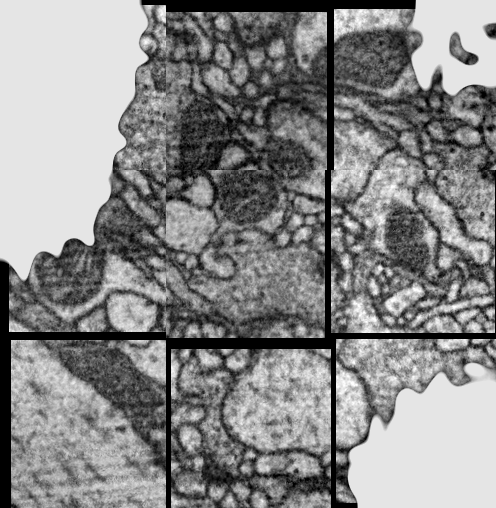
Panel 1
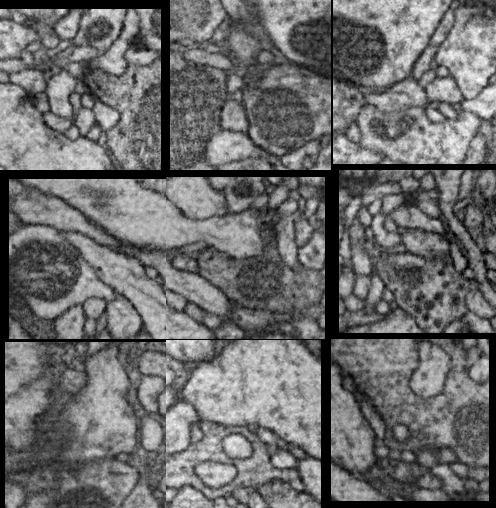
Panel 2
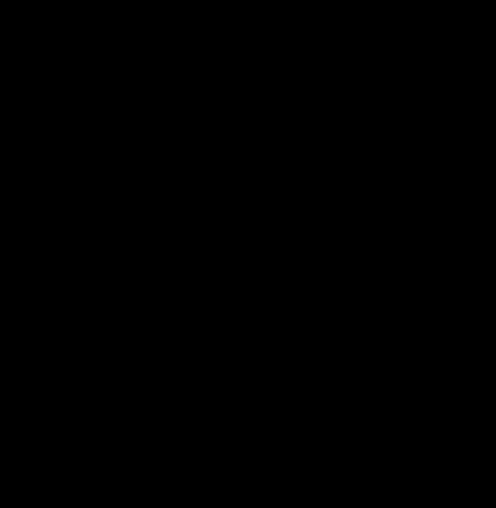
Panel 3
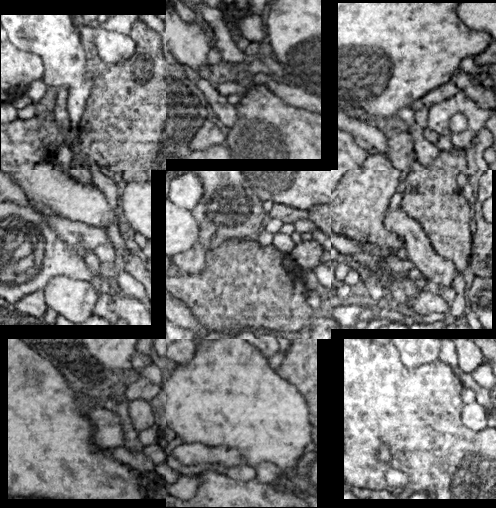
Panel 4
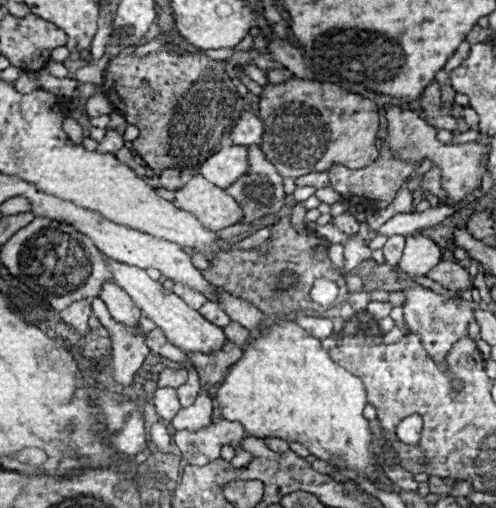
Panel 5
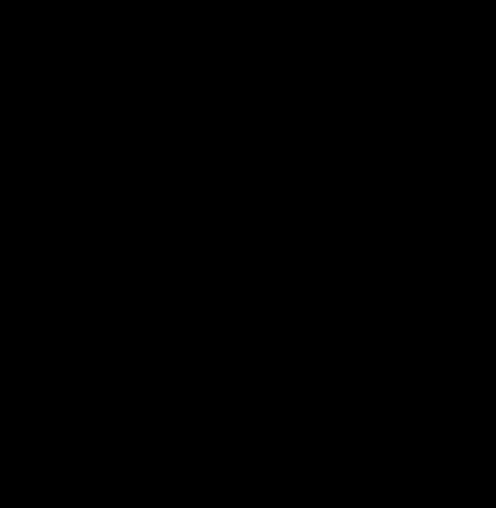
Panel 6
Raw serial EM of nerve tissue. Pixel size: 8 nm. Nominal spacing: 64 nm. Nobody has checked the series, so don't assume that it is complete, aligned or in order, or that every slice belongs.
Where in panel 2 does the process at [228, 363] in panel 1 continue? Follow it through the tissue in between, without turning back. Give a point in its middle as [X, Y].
[228, 334]

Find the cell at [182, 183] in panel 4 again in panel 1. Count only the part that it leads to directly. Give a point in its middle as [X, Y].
[202, 193]

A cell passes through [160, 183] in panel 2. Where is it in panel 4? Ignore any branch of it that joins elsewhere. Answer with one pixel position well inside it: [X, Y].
[135, 174]

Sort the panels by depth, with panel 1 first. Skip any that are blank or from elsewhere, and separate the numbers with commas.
1, 4, 5, 2

